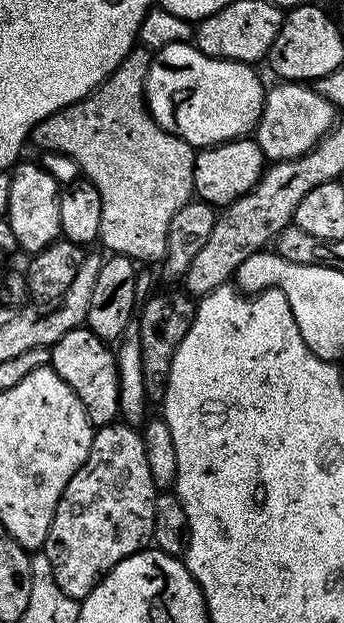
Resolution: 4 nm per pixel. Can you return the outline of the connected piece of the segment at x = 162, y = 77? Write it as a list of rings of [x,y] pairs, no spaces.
[[[192,42],[166,46],[153,55],[146,78],[144,99],[148,102],[148,112],[158,122],[158,126],[179,136],[196,150],[208,148],[211,144],[221,144],[224,140],[247,137],[255,133],[266,95],[266,84],[260,81],[256,70],[251,64],[237,60],[219,60],[216,56],[202,54]]]

